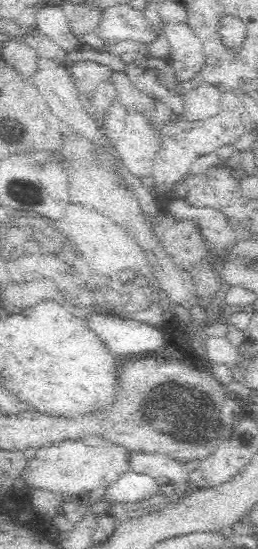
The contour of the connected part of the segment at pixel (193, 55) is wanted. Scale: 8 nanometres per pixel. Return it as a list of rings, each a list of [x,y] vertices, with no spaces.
[[[166,24],[162,33],[170,42],[172,58],[174,58],[173,70],[176,74],[192,74],[184,80],[192,80],[196,72],[204,68],[204,54],[202,54],[202,42],[186,24]]]

